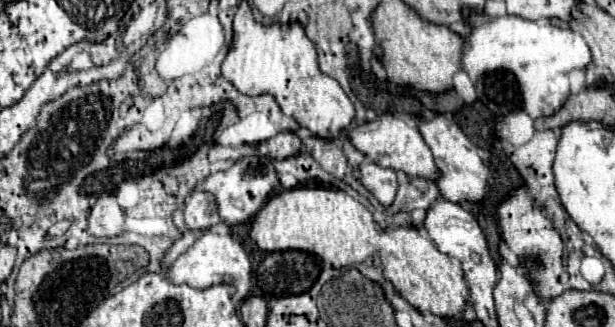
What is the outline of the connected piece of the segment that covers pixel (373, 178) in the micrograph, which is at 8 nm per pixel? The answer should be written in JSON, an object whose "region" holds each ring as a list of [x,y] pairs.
{"region":[[[363,162],[359,166],[361,172],[361,184],[383,204],[383,206],[391,206],[393,198],[395,198],[395,190],[397,190],[397,176],[395,170],[391,168],[383,168],[379,164],[373,162]]]}

